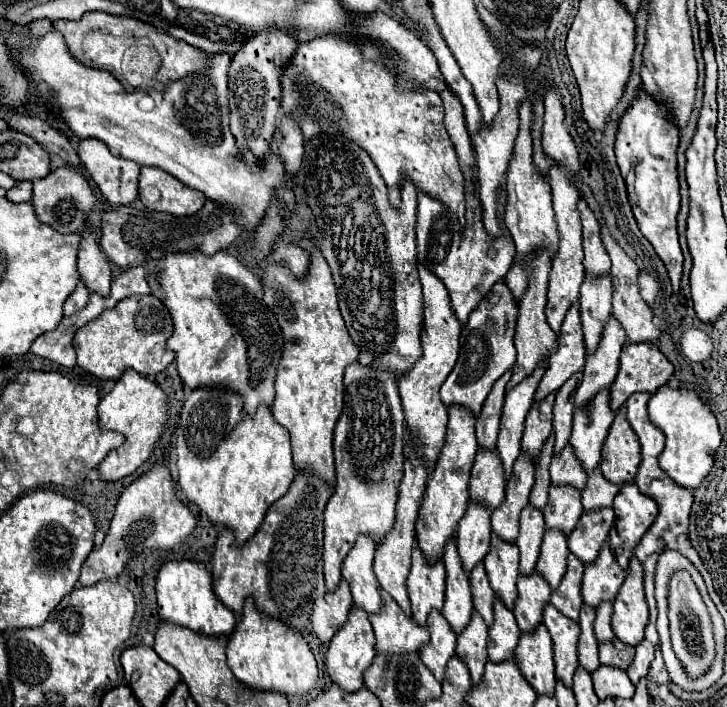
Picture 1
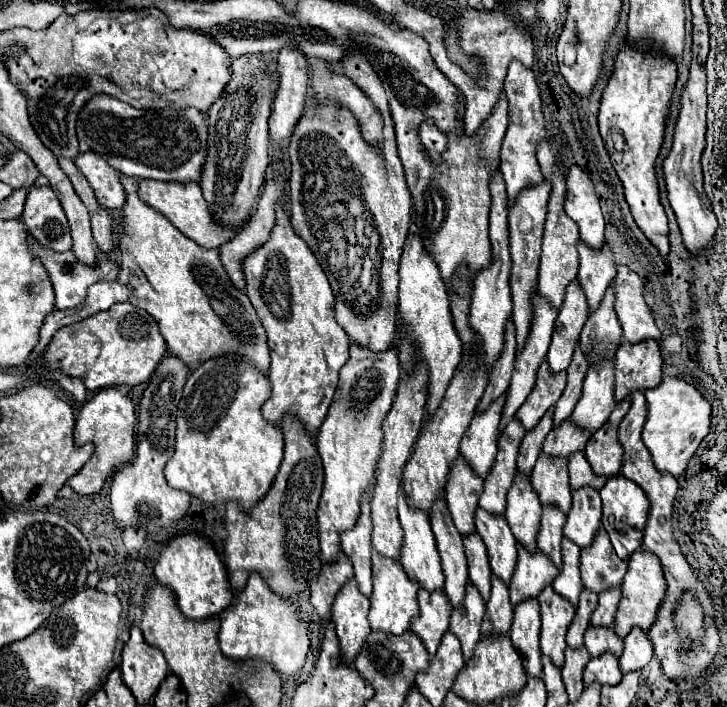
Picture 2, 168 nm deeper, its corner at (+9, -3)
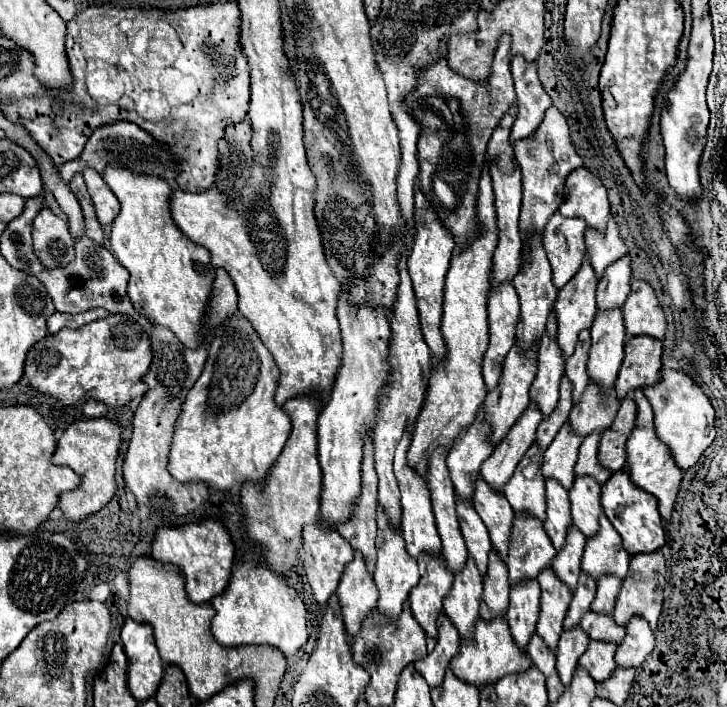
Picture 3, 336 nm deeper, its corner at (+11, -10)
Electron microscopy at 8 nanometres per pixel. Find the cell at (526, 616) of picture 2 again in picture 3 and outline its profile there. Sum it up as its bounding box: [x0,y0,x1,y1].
[507,581,539,651]

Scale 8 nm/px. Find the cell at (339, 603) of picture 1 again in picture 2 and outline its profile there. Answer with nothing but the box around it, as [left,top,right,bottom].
[311,552,353,618]

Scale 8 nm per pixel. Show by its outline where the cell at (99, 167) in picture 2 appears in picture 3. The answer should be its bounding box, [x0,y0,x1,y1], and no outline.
[83,167,119,225]

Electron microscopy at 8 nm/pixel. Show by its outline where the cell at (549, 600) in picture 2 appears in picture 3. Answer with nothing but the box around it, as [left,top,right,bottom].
[537,569,571,651]

